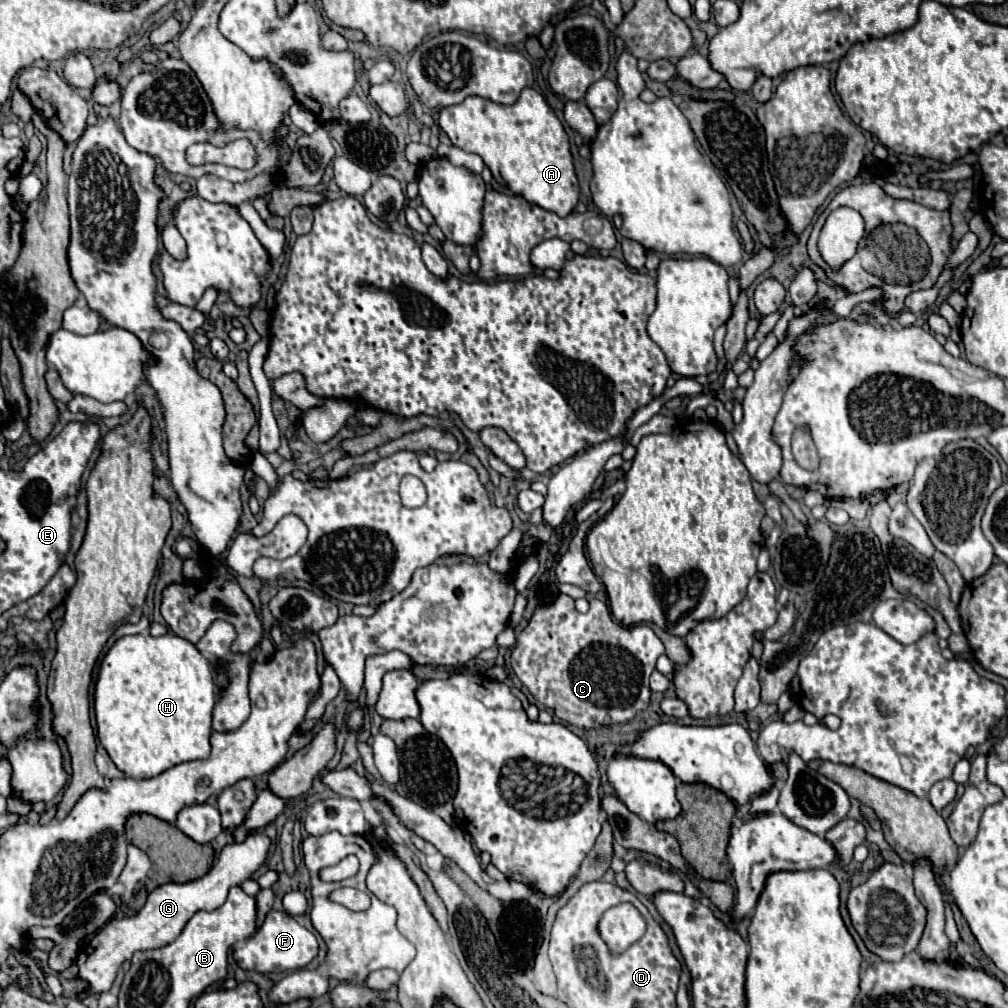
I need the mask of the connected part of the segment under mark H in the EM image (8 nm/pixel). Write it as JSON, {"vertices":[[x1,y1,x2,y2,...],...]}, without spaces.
{"vertices":[[148,633,126,635,118,639,104,655,94,685,94,715,98,727,98,739,108,751,112,763,134,779,156,777,162,771,210,755,210,733,212,733,212,709,216,701,214,677,210,665,198,649,174,635,152,637]]}

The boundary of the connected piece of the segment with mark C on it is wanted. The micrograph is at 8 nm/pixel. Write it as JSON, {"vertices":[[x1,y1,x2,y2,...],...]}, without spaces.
{"vertices":[[558,595,554,601,538,605,536,613,528,621,528,627,518,635,516,645,512,647,510,663,516,677,524,687,528,687,538,703,552,709,556,717,570,725,592,729,600,725,628,723,636,717,636,713,646,711,652,693,650,675,656,669,656,659,664,651,666,649,662,649,662,641,648,625,620,625,612,619,604,601,592,597,588,613,578,613,572,597]]}

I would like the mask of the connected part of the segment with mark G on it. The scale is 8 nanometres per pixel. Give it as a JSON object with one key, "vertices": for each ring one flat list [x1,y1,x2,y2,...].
{"vertices":[[252,831,252,833,248,833,248,837,242,843,236,843,236,841,228,843,222,849,214,867,204,877,188,881,188,883,160,885,148,895,148,901,136,915,124,917,124,919,110,919,104,925,104,929,84,947,84,951,80,951,78,959,76,959,79,968,78,977,90,983,90,993,108,991,116,979,120,965,126,959,130,959,136,951,158,949,158,947,174,941,196,911,202,911,202,909,214,911,216,907,220,907,226,901,230,887,244,883,246,879,250,879,254,875,254,871,258,871,262,867,270,845,272,845,272,841,268,835]]}

